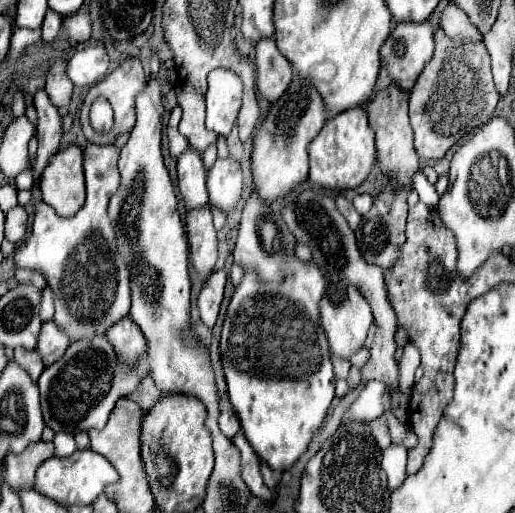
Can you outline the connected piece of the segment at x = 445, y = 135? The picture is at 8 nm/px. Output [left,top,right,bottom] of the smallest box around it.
[409,28,499,160]

